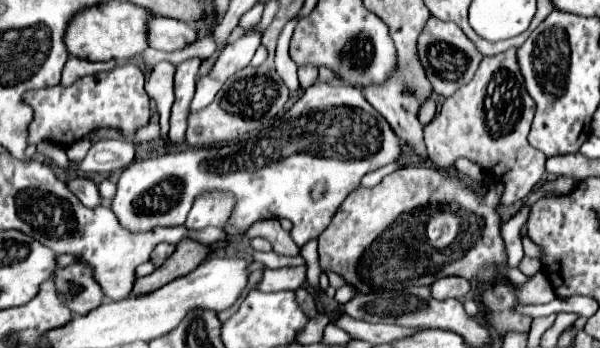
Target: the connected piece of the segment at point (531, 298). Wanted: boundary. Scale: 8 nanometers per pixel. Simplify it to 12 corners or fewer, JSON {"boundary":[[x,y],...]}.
{"boundary":[[544,272],[515,294],[521,304],[545,304],[557,298]]}

